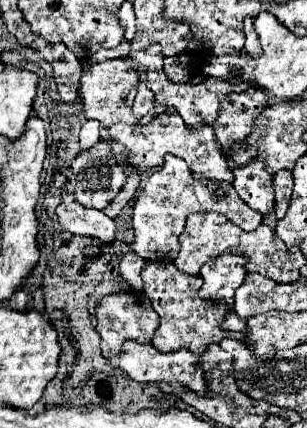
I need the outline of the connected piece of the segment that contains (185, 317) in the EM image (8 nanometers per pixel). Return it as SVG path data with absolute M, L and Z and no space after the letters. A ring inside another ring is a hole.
M148 262L142 270L144 280L144 294L150 298L154 310L160 316L160 326L154 334L154 348L160 352L176 352L180 348L186 348L194 354L202 354L208 350L210 344L220 344L222 338L226 338L226 332L220 330L220 322L226 314L226 306L210 306L202 298L198 298L198 290L202 286L200 276L188 276L180 270L176 270L174 264L162 264L162 262Z

